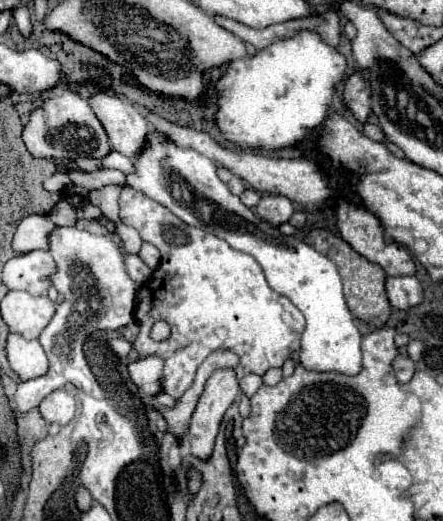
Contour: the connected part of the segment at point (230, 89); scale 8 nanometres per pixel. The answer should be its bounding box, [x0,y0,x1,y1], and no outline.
[215,30,347,150]

